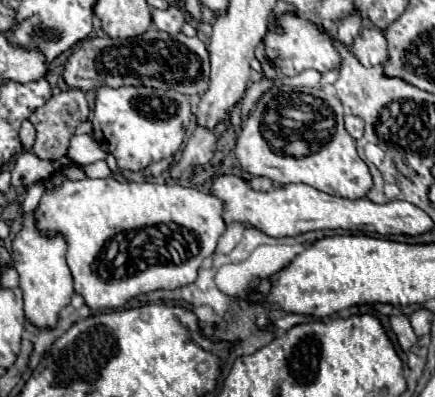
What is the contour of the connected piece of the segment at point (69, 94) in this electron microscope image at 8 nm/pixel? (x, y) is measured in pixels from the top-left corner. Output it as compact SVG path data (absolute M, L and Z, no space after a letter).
M67 90L67 92L61 92L53 98L49 98L41 108L37 108L29 120L31 124L35 126L37 130L37 140L33 144L33 154L41 160L49 160L49 162L55 162L59 158L63 158L69 150L69 142L75 134L75 128L87 120L89 116L89 104L87 104L87 98L81 90Z

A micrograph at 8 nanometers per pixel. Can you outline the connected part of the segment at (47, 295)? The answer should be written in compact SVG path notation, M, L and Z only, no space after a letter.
M27 216L21 232L13 240L13 266L19 272L19 286L25 300L25 318L37 328L53 328L57 324L59 312L71 302L73 278L65 262L65 240L63 238L43 238L37 234L33 216Z

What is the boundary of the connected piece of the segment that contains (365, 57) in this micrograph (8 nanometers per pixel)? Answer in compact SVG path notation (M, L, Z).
M375 26L365 28L349 46L349 52L363 64L363 66L377 66L383 64L387 58L387 40L383 32Z

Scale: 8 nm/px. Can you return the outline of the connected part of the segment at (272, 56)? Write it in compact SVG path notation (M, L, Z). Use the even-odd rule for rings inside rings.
M287 12L279 20L283 26L283 34L277 34L273 30L273 26L269 26L269 34L265 38L265 50L267 50L267 58L273 62L273 66L283 76L295 76L295 74L301 74L303 70L309 70L309 68L325 74L325 72L335 70L339 66L339 58L333 48L333 40L323 30L315 28L313 24L307 24L295 12Z

